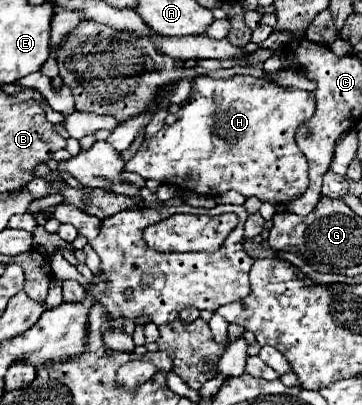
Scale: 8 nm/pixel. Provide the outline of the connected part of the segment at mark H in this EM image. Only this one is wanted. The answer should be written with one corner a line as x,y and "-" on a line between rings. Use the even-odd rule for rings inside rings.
198,75
192,81
190,99
184,101
176,113
176,123
164,125
154,137
146,139
124,169
138,173
144,179
176,185
200,195
214,197
234,189
244,197
254,195
260,201
278,205
292,199
294,195
300,195
300,191
308,187
308,161
304,159
304,153
300,153
294,135
296,129
312,117
314,109
316,99
312,91
280,89
274,83
266,83
264,79
250,75
232,75
226,79

